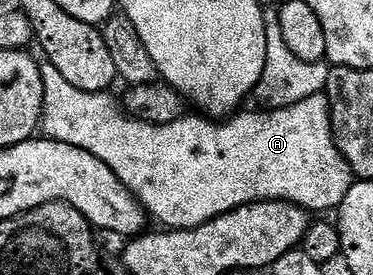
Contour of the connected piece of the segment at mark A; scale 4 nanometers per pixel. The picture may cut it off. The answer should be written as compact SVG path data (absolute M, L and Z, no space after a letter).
M46 63L41 69L41 77L45 87L45 109L41 112L44 135L48 139L67 142L71 146L79 146L79 150L87 150L91 154L95 154L95 158L99 158L99 162L106 164L119 178L119 182L123 186L127 186L127 190L136 196L138 204L145 209L146 213L152 219L154 216L161 223L158 225L164 226L166 229L191 229L199 227L201 224L209 223L213 219L235 211L239 207L245 207L251 203L259 203L261 200L285 201L297 204L310 214L316 214L316 212L321 212L317 214L329 214L325 212L331 211L332 208L333 211L340 209L343 198L347 198L347 190L351 190L351 186L355 183L351 166L345 161L341 151L338 150L337 143L333 137L333 127L329 117L329 98L325 92L315 94L311 98L303 98L303 102L295 102L295 106L287 106L286 108L256 110L257 112L241 110L228 118L222 119L220 122L214 122L209 118L202 118L197 114L187 114L182 120L176 120L170 124L148 124L142 120L134 120L132 116L122 111L118 101L116 104L109 92L88 92L87 90L79 90L75 86L71 86L71 82L67 82L67 78L63 78L63 74L59 74L59 70L55 70L55 66Z

